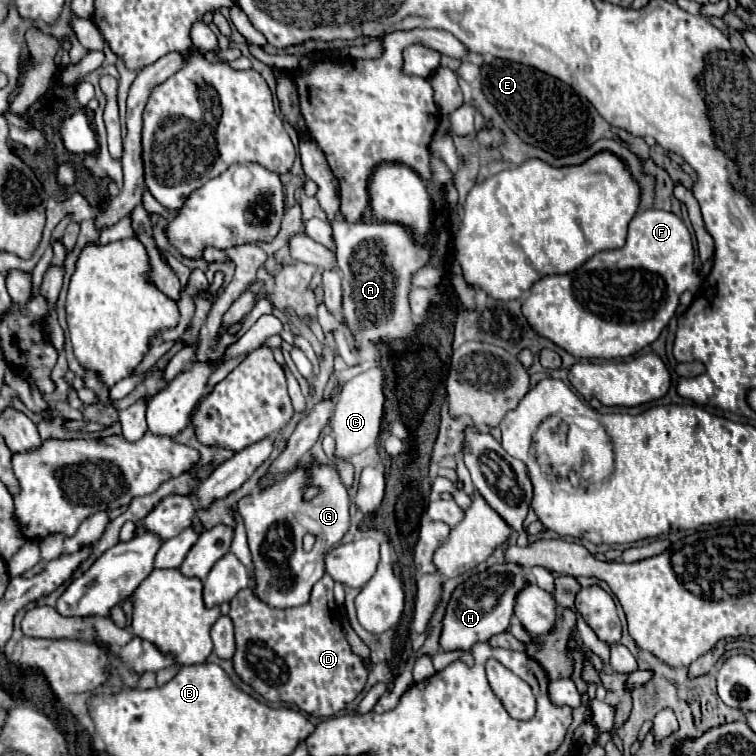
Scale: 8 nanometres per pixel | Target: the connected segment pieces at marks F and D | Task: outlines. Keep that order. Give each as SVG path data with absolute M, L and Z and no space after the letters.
M649 208L635 214L635 218L631 220L627 242L623 248L599 252L569 274L541 278L531 286L521 310L529 326L533 326L533 330L537 330L541 338L551 340L555 346L563 348L571 356L611 360L637 354L639 350L655 342L661 330L673 318L679 296L685 290L697 292L699 286L701 278L695 274L695 252L687 226L673 212Z
M229 508L235 520L231 552L247 566L251 586L231 600L229 618L235 624L237 652L233 656L235 672L269 702L293 704L309 716L329 718L339 714L367 682L367 670L351 652L341 626L339 606L333 598L333 580L323 576L311 594L311 600L297 608L271 608L253 596L253 564L247 546L243 518Z

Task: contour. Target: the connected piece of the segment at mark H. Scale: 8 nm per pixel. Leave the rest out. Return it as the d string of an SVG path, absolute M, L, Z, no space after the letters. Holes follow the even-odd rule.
M503 562L503 564L495 564L495 566L487 568L485 572L473 574L463 584L459 584L455 588L455 592L451 594L445 616L441 620L443 630L441 630L441 638L439 638L439 648L445 652L467 650L475 642L489 642L491 636L497 636L497 634L505 632L507 628L517 640L527 644L531 640L529 634L525 632L525 628L521 626L521 622L517 618L511 620L515 594L525 586L525 582L527 580L523 578L523 570L517 564ZM509 620L511 620L511 626L509 626Z

